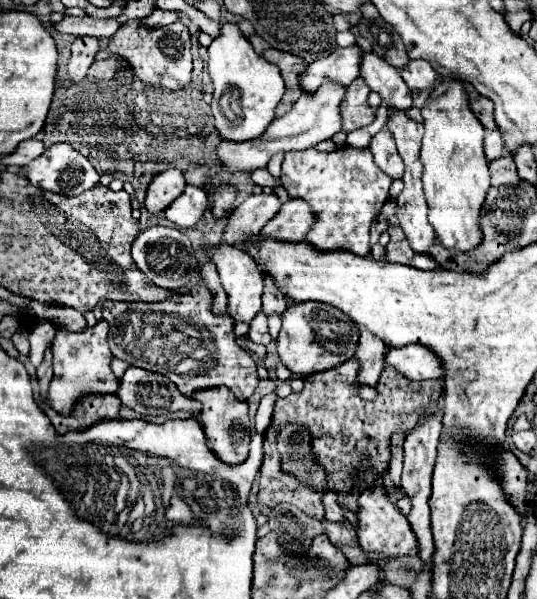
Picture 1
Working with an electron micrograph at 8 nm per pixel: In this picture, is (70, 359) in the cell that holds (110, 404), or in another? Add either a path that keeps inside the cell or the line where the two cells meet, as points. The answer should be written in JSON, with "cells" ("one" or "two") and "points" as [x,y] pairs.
{"cells":"two","points":[[67,415],[68,413],[71,413],[71,410],[73,409],[75,402],[79,400],[81,396],[90,393],[95,393],[96,395],[116,393]]}

